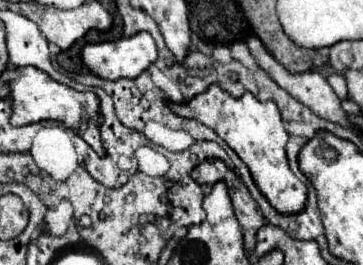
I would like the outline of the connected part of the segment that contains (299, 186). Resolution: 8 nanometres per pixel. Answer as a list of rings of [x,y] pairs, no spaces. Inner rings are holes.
[[[211,85],[207,91],[195,95],[191,101],[185,101],[185,103],[167,101],[167,105],[169,109],[173,109],[173,113],[181,117],[193,117],[205,123],[221,139],[225,139],[227,145],[245,161],[245,165],[253,175],[253,181],[279,213],[287,215],[287,213],[299,213],[305,209],[307,187],[289,169],[289,163],[285,157],[285,145],[289,135],[283,127],[281,113],[273,101],[259,101],[249,91],[243,93],[241,97],[231,97],[219,85]]]

